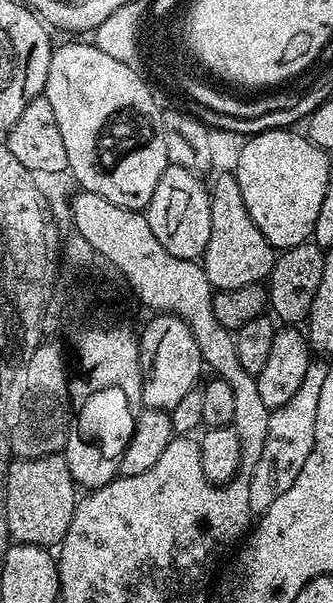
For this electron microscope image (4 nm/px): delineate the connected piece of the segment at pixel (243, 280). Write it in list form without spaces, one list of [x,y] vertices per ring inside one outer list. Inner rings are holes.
[[[232,171],[225,172],[214,184],[209,194],[211,202],[211,238],[203,257],[203,267],[214,289],[242,288],[262,283],[273,268],[275,249],[263,238],[259,226],[251,222],[247,206],[243,206],[243,194]]]

